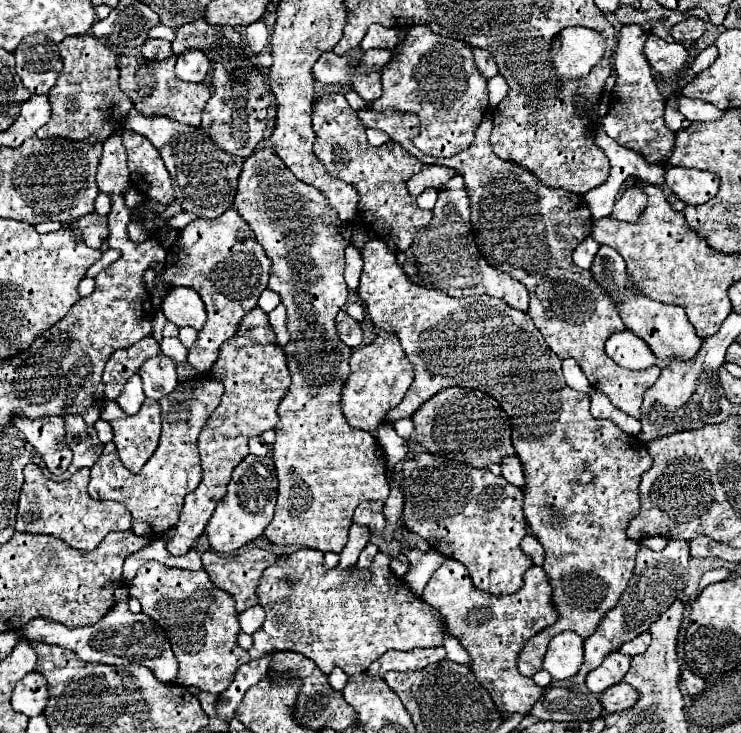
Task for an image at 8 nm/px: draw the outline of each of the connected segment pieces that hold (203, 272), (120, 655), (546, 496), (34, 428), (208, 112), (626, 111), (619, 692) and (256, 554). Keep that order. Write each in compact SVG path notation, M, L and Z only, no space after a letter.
M234 209L224 211L216 219L196 219L180 231L168 249L164 281L166 287L192 287L204 301L208 321L188 351L188 363L196 373L208 373L218 357L220 345L236 333L240 319L256 307L260 293L268 287L270 265L252 229Z
M128 603L114 605L104 615L104 619L92 627L68 629L66 625L48 621L46 617L36 617L36 619L28 621L28 625L18 629L16 633L28 637L30 641L44 641L44 643L54 643L54 645L66 647L66 649L74 651L82 661L110 663L110 665L128 665L128 663L144 665L156 675L156 679L160 679L164 683L172 683L178 673L176 655L170 649L170 641L168 641L168 635L164 633L164 629L144 613L138 613L138 615L130 613Z
M352 225L352 245L360 249L362 253L362 261L364 261L364 267L362 267L362 275L360 275L360 287L358 287L358 297L360 301L366 305L366 311L368 311L368 317L382 329L388 329L388 331L394 331L404 347L404 353L408 357L408 361L412 363L414 367L414 381L410 385L410 389L406 391L404 399L400 401L400 405L396 405L394 409L390 409L386 413L386 421L398 421L398 419L404 419L404 417L412 417L418 407L422 403L426 403L430 397L434 397L438 391L446 389L446 387L476 387L478 389L484 389L480 387L482 385L482 379L480 379L480 369L482 367L488 367L488 391L492 395L496 395L496 399L500 399L502 403L502 409L508 413L510 417L510 423L512 423L512 443L514 443L514 449L516 449L516 455L518 459L522 461L522 467L524 467L524 475L526 475L526 485L524 485L524 515L526 515L526 521L534 533L534 537L544 545L546 549L546 561L544 561L544 571L548 573L550 577L550 583L552 583L552 589L554 589L554 595L552 595L552 601L560 613L560 619L550 625L548 629L542 629L540 633L536 633L536 637L528 639L528 643L524 645L520 657L518 657L518 671L526 677L532 677L536 671L542 669L542 659L544 659L544 653L546 653L546 645L548 641L562 633L562 631L574 631L578 633L580 637L590 637L592 633L596 633L598 629L598 623L604 619L604 615L616 607L616 603L620 601L620 595L624 593L624 589L628 587L628 581L632 577L632 571L634 571L634 557L636 557L636 551L640 547L638 541L630 541L626 537L626 527L628 527L628 521L632 517L638 515L640 511L640 501L638 501L638 483L640 483L640 477L644 471L648 471L652 467L652 457L650 453L646 451L646 445L638 439L638 437L632 437L628 433L624 433L622 429L618 429L612 421L600 421L600 419L594 419L590 413L588 413L588 407L590 407L590 397L588 393L578 393L570 387L560 387L560 389L554 389L554 383L564 383L562 379L562 369L560 369L560 359L556 357L556 353L552 353L552 349L546 345L542 333L536 329L534 321L530 315L526 313L520 313L508 305L502 305L500 299L494 299L494 297L464 297L464 299L454 299L454 297L448 297L444 291L428 291L424 287L418 287L417 284L412 283L408 278L403 269L400 269L398 261L396 261L396 254L392 253L384 241L380 239L370 239L368 237L368 231L364 231L362 227L356 227Z
M40 417L36 421L18 419L14 423L14 427L18 427L26 435L28 443L40 453L42 461L46 463L46 467L52 475L62 475L66 471L66 467L72 461L72 451L68 449L68 445L64 445L64 419L60 419L60 417Z
M202 19L182 25L176 31L172 51L180 55L188 49L202 49L208 59L212 59L212 97L202 111L202 129L214 139L214 143L240 157L254 153L258 141L266 129L266 115L270 107L270 89L266 85L264 71L256 67L248 55L242 35L230 25L208 25Z
M626 25L618 33L618 45L614 55L616 85L610 99L610 113L602 119L606 135L620 145L642 153L650 163L662 163L674 145L674 133L664 125L664 97L658 91L652 67L644 57L644 41L648 33L638 25Z
M628 683L612 685L612 689L606 689L604 693L600 693L600 703L604 707L604 715L628 709L636 703L636 699L638 699L638 693Z
M244 547L238 555L218 555L218 553L212 553L212 551L206 551L202 553L202 563L204 563L204 569L208 571L212 583L228 593L232 593L234 601L236 601L236 611L242 613L244 609L252 607L252 605L258 605L258 595L256 595L256 587L258 587L258 581L260 581L260 575L264 573L264 569L268 565L274 565L276 561L284 559L284 555L276 555L272 551L266 551L262 547Z

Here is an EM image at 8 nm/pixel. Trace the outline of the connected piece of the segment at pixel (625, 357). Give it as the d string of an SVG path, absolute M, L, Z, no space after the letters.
M628 329L608 337L606 353L612 361L630 371L646 369L656 363L656 357L652 357L652 349L648 349L648 345L644 345L644 341L640 341L640 337L636 337Z

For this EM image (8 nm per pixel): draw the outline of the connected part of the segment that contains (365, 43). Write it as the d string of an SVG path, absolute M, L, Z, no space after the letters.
M372 25L370 29L368 29L368 33L366 33L366 37L362 39L362 49L364 51L368 51L368 49L372 49L372 47L380 47L380 49L384 49L384 47L396 47L396 41L398 41L398 35L396 35L396 31L394 29L390 29L390 27L380 27L380 25Z

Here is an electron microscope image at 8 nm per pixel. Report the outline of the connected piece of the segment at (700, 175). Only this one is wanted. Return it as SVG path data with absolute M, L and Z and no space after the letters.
M668 167L664 173L664 183L684 203L700 205L716 195L720 181L710 171L686 169L686 167Z

